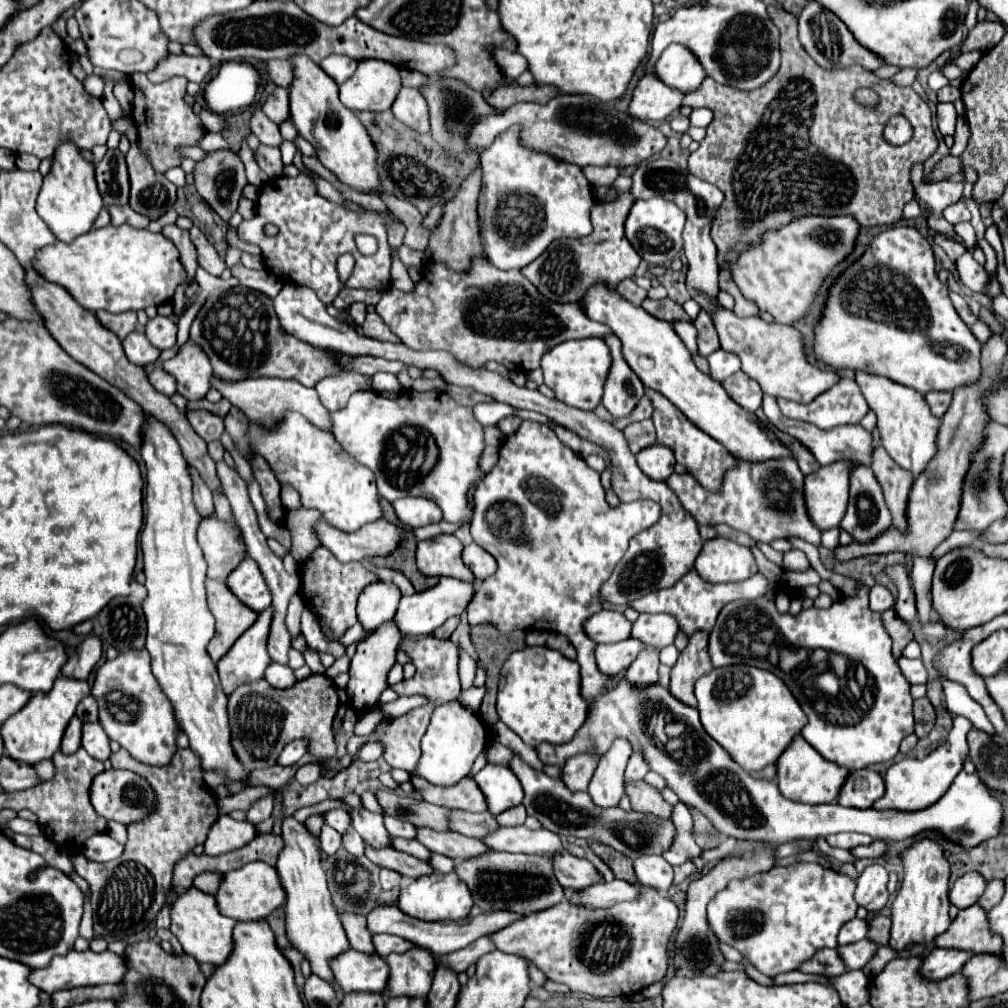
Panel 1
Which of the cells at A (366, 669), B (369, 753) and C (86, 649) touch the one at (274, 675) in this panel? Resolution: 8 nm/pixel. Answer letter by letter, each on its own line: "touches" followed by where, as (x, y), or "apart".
A: apart
B: apart
C: apart

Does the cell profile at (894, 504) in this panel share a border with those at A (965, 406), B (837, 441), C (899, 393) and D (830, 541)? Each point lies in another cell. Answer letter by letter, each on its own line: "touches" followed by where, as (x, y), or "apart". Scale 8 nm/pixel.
A: touches (905, 509)
B: touches (872, 456)
C: touches (896, 461)
D: apart

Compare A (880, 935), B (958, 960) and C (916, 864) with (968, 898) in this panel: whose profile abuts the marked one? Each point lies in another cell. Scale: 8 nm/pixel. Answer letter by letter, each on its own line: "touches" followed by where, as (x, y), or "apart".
A: apart
B: apart
C: touches (948, 893)

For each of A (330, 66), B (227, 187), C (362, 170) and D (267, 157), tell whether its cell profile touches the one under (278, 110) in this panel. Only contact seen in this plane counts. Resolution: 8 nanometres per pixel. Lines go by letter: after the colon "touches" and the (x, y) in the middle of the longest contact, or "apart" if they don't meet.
A: apart
B: apart
C: touches (288, 103)
D: apart

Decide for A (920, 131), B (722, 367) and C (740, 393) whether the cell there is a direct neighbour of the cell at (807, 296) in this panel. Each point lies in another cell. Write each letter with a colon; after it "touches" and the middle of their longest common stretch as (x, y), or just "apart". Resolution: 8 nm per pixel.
A: touches (775, 228)
B: apart
C: apart

